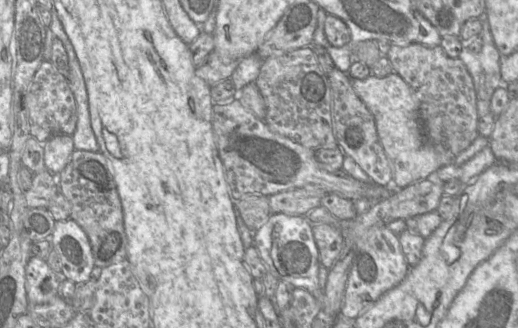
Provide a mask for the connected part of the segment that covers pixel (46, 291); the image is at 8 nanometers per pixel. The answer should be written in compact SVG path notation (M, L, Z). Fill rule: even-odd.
M31 256L25 269L25 289L30 305L44 304L58 296L60 274L54 272L44 259Z

